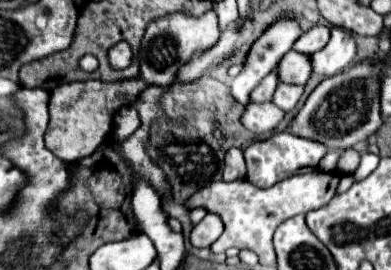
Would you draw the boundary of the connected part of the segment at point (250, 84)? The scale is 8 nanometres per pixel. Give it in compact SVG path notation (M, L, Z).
M280 19L276 21L264 35L252 45L248 59L244 63L242 73L232 79L232 97L240 105L250 103L252 89L276 67L276 63L288 53L294 45L294 41L300 37L300 27L292 19Z

